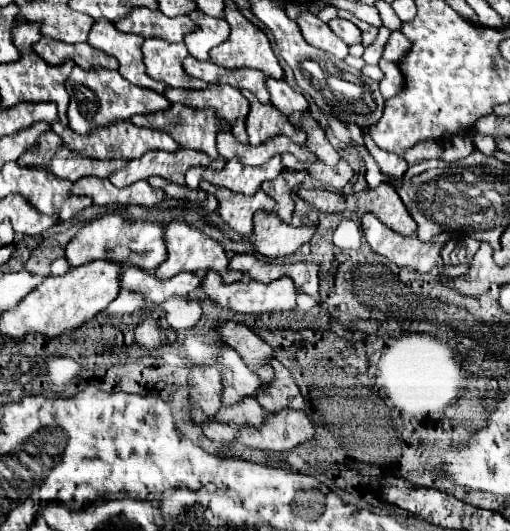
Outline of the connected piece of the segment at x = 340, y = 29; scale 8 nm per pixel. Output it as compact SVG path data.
M336 17L336 19L332 19L330 23L330 29L346 43L346 45L354 45L354 43L362 43L362 35L358 33L358 27L356 25L352 25L350 21L346 21L346 19L340 19L340 17Z

